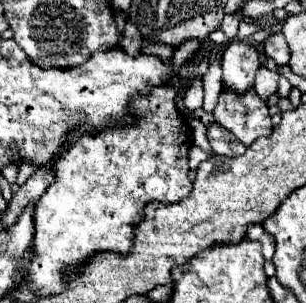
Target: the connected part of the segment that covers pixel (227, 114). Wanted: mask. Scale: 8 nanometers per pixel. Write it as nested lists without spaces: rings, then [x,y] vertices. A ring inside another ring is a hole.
[[[223,89],[213,109],[213,117],[245,147],[249,147],[257,137],[271,135],[273,131],[269,107],[255,93],[255,89],[249,89],[243,95],[235,95],[231,89]]]

